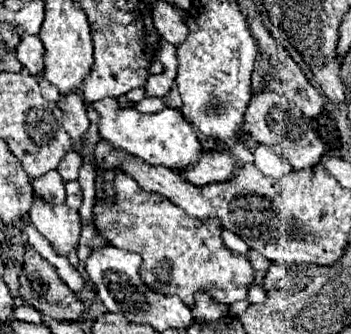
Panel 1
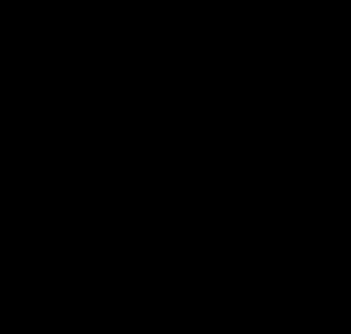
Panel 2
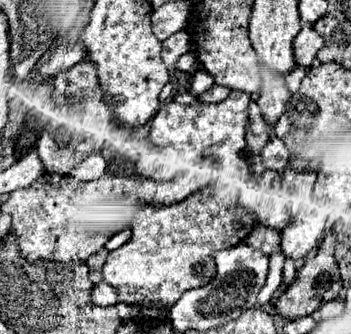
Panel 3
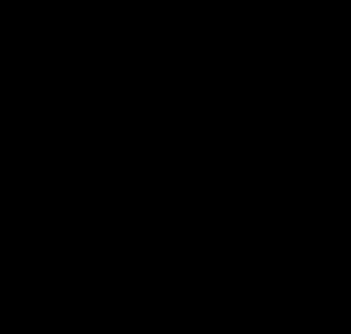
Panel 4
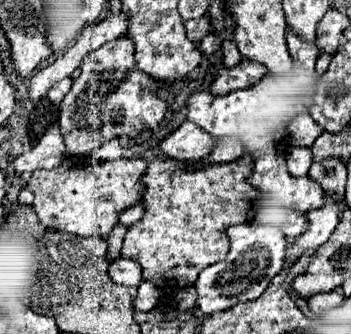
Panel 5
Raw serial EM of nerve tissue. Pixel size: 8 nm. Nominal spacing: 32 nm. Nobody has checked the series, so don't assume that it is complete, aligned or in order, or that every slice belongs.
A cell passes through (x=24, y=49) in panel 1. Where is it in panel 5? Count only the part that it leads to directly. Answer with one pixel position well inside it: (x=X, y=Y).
(x=330, y=29)

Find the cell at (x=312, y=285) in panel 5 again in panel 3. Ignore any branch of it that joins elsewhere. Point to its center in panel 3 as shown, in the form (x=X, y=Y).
(x=317, y=282)

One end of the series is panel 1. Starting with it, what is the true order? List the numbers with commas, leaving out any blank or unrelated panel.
1, 3, 5

